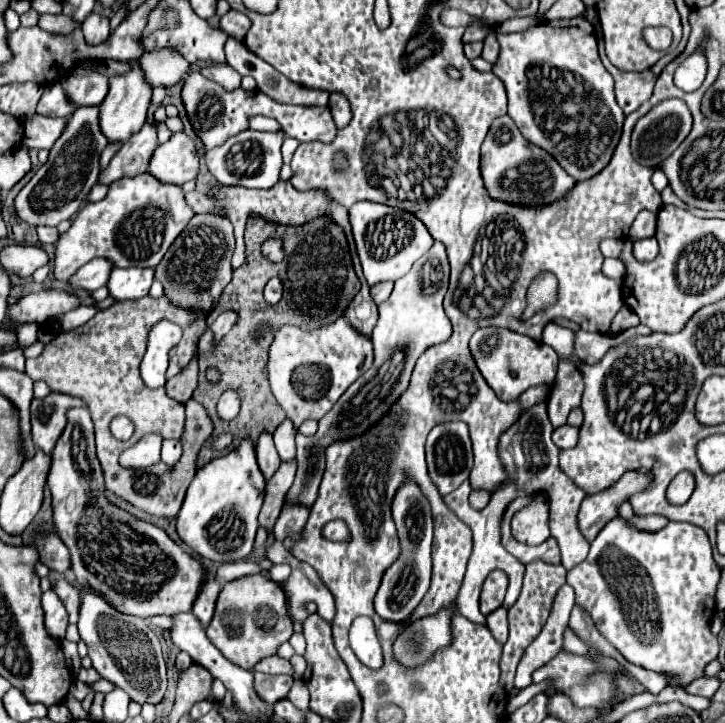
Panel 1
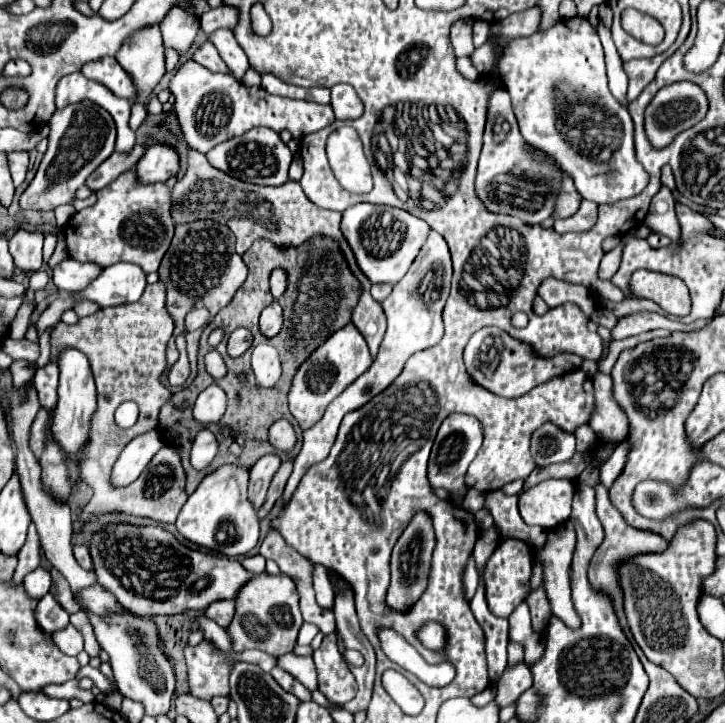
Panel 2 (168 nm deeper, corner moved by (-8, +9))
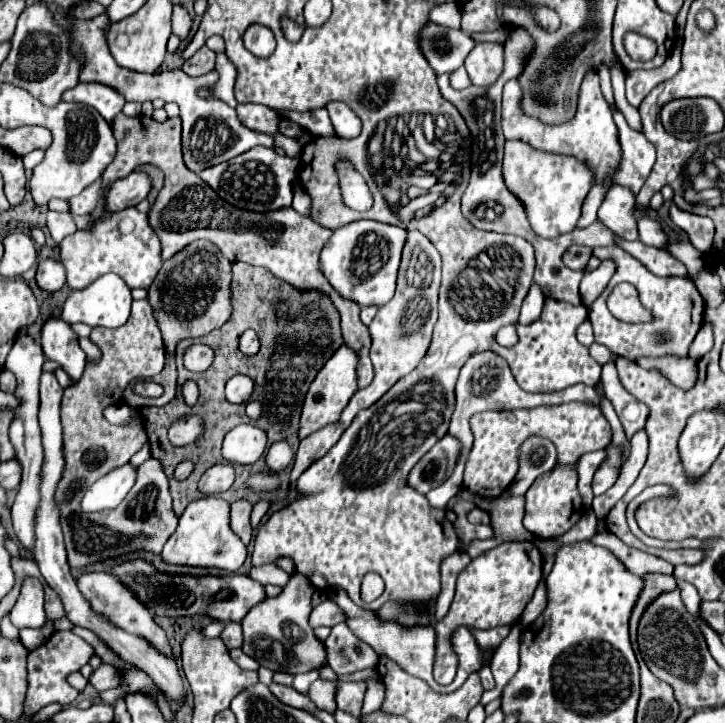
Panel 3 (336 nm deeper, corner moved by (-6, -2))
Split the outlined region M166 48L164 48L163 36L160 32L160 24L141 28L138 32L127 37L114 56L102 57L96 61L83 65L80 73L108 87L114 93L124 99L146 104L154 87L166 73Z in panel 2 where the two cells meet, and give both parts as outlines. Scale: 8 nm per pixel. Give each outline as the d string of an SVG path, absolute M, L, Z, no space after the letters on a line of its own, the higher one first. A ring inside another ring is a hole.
M154 24L127 37L115 53L119 65L135 83L137 94L134 102L146 104L154 87L166 73L166 50L160 24Z
M115 56L102 57L96 61L83 65L81 74L87 79L92 79L108 87L114 93L124 99L130 99L132 103L136 98L137 90L131 75L119 65Z

